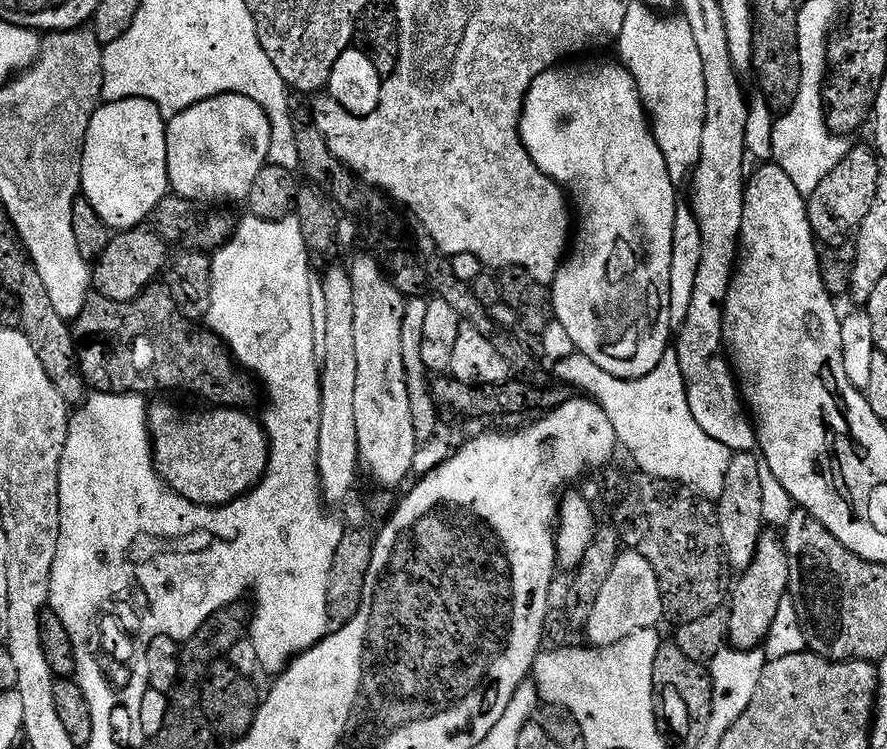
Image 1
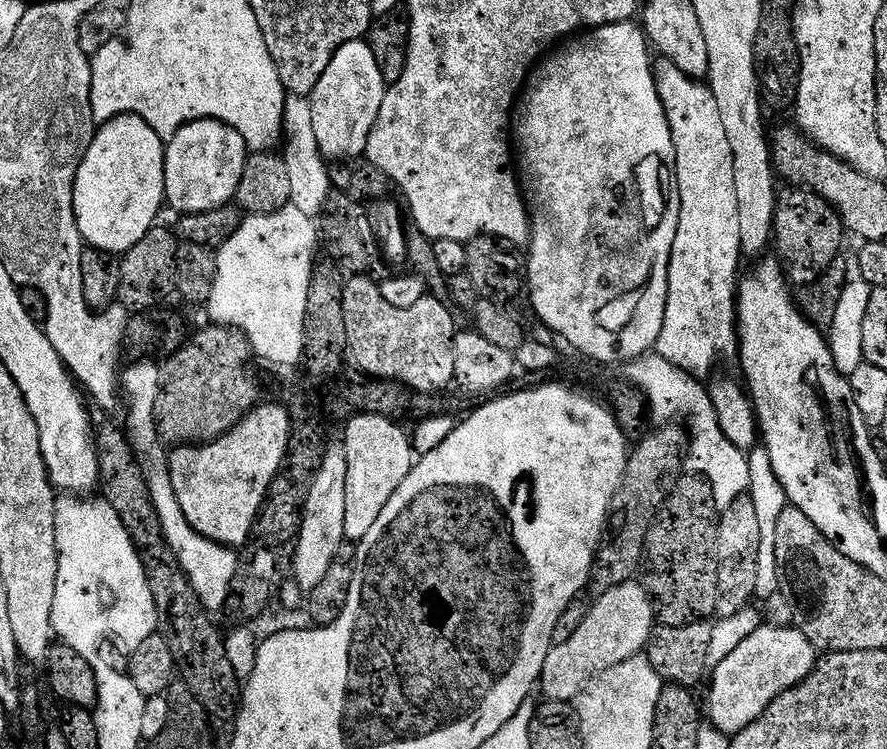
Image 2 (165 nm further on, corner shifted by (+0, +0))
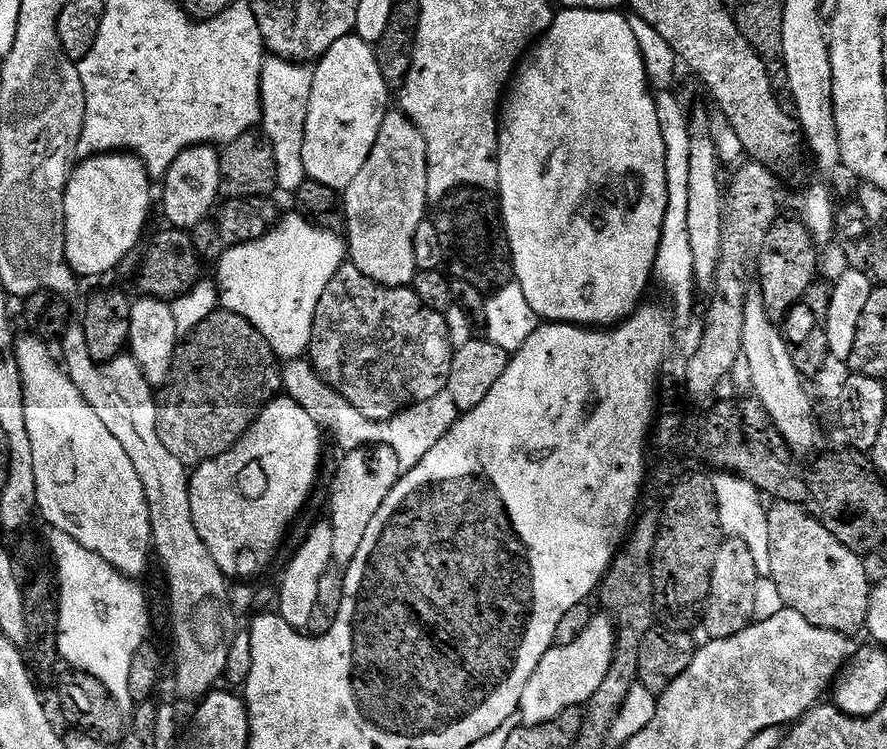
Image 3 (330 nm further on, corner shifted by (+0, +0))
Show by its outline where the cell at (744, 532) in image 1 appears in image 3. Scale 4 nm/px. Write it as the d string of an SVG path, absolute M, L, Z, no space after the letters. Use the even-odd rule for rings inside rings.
M726 538L718 546L718 558L714 558L714 570L710 578L710 594L702 613L705 637L708 640L725 640L742 634L754 621L754 586L757 580L754 558L746 542Z

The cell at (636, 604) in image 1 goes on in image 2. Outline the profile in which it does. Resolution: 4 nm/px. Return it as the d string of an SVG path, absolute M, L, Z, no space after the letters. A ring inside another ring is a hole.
M629 582L619 584L610 590L606 590L601 596L591 601L586 618L578 630L570 637L570 642L553 644L550 654L544 663L544 669L540 675L539 691L544 691L543 699L562 700L565 702L575 701L582 689L598 674L610 670L610 666L618 666L618 662L626 662L631 656L639 656L648 647L648 640L654 627L654 613L652 610L652 599L648 591L644 589L643 583Z

